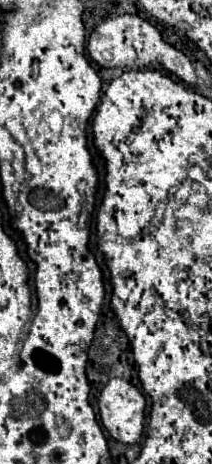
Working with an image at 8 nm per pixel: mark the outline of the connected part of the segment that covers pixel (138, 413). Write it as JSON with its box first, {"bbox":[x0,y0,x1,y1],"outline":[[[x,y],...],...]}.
{"bbox":[99,379,147,443],"outline":[[[111,379],[99,395],[99,415],[107,433],[119,443],[139,443],[143,435],[147,401],[143,393],[125,379]]]}

